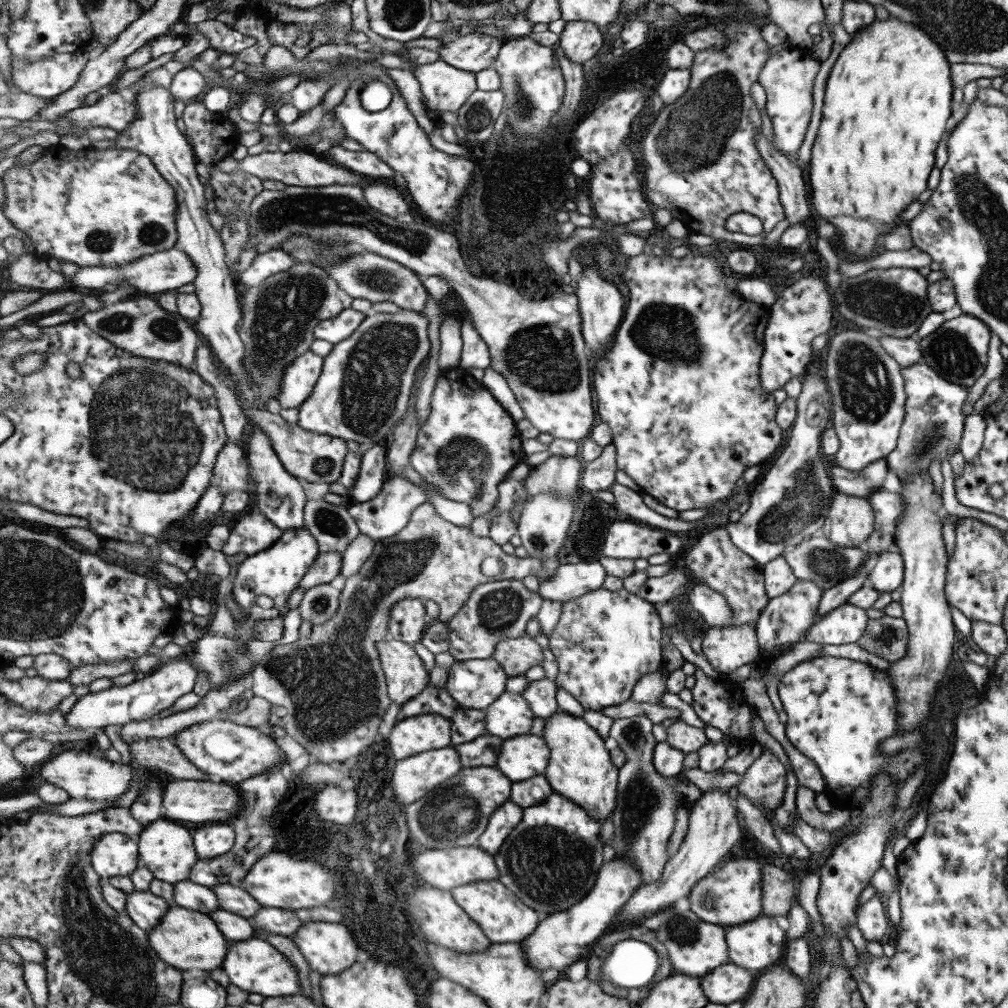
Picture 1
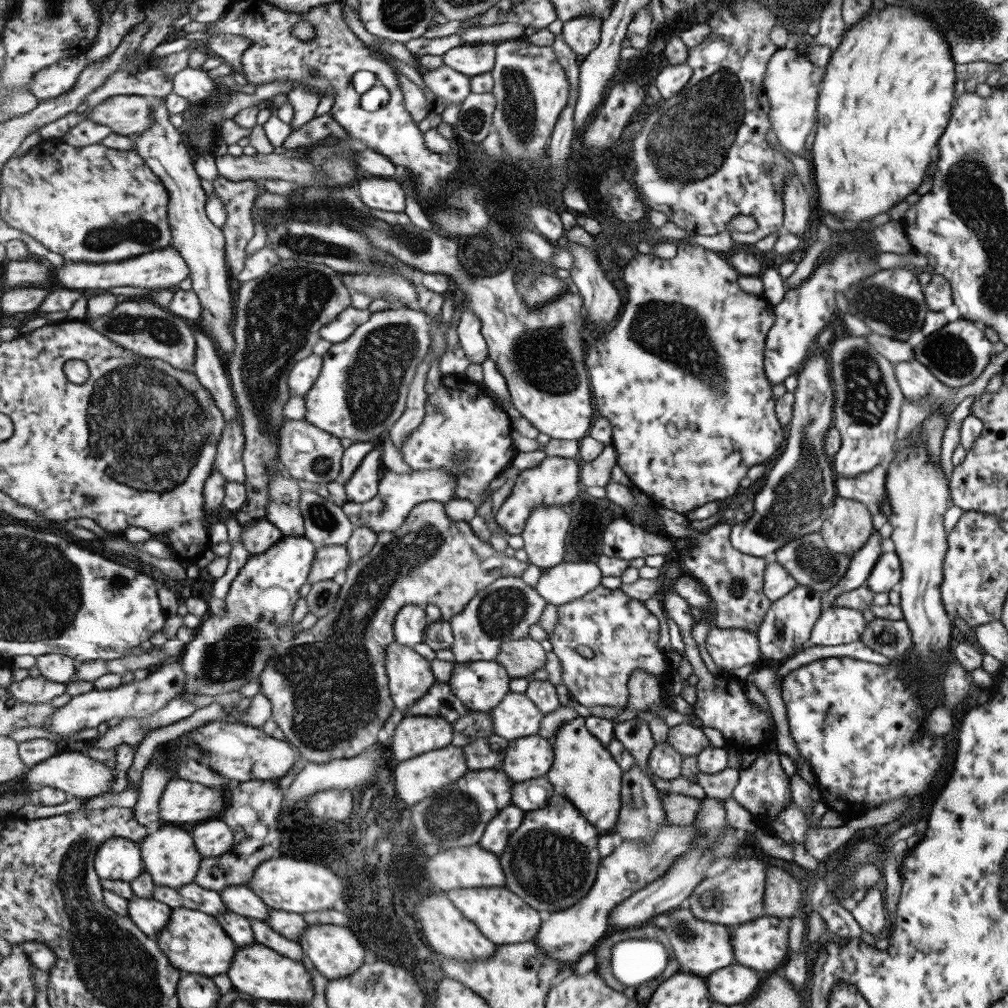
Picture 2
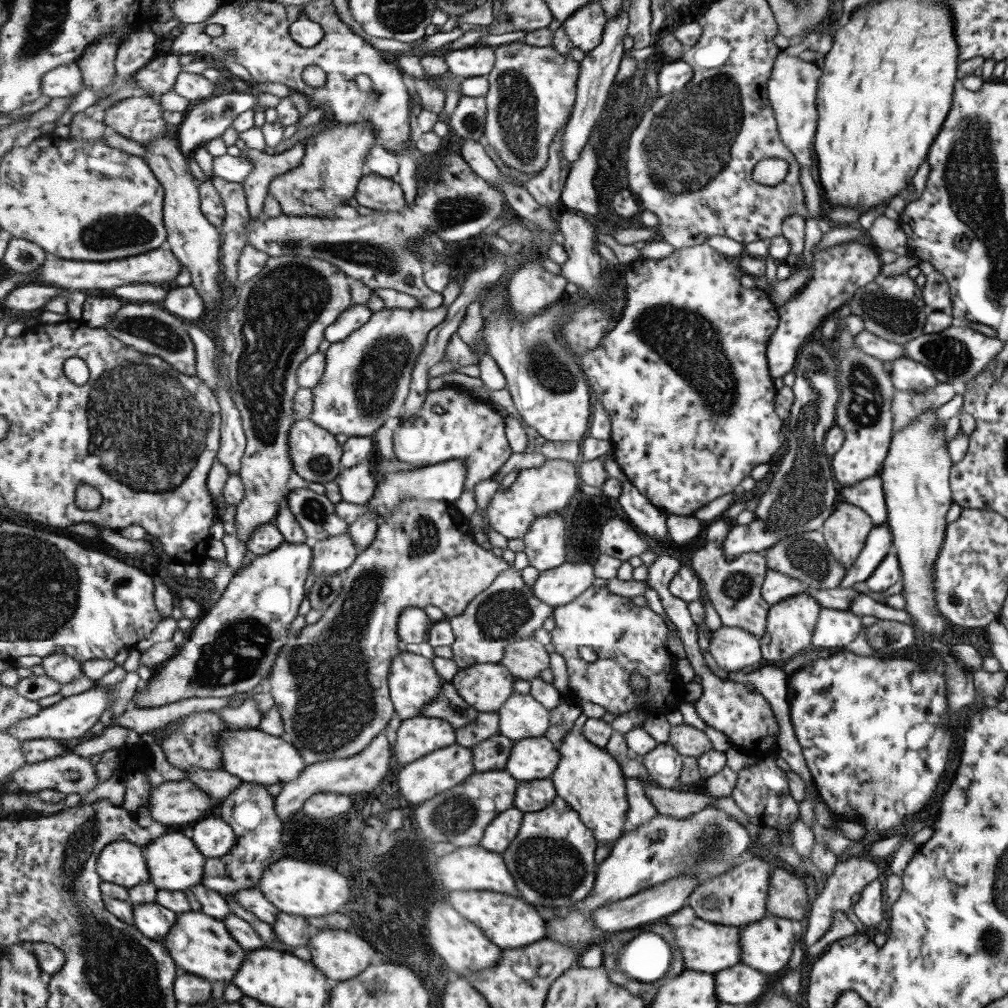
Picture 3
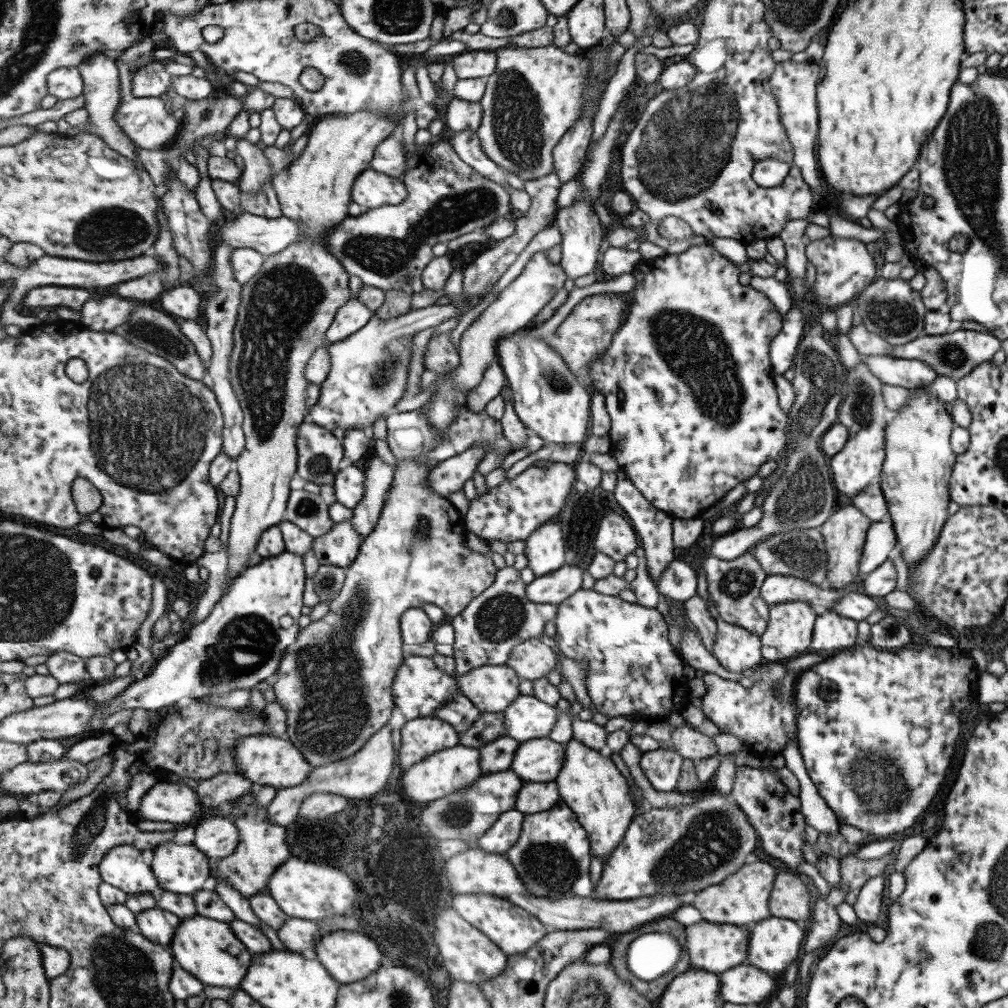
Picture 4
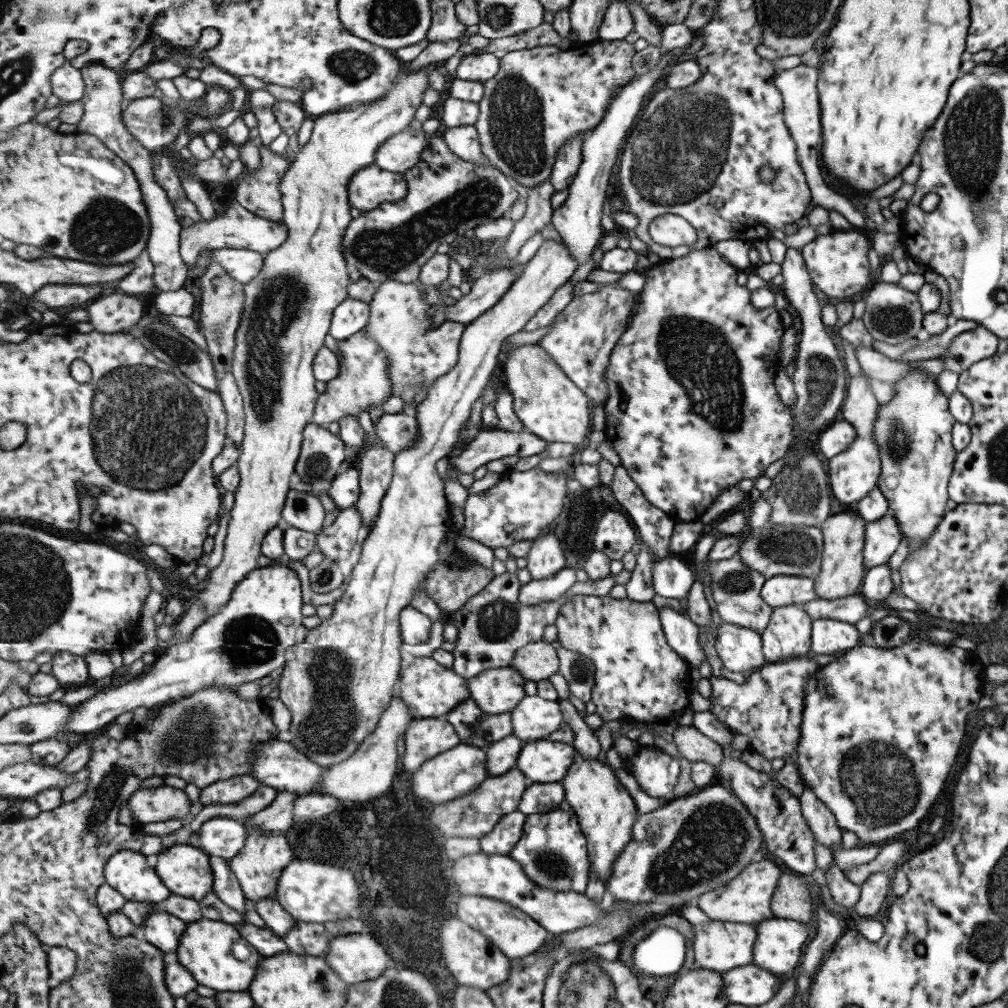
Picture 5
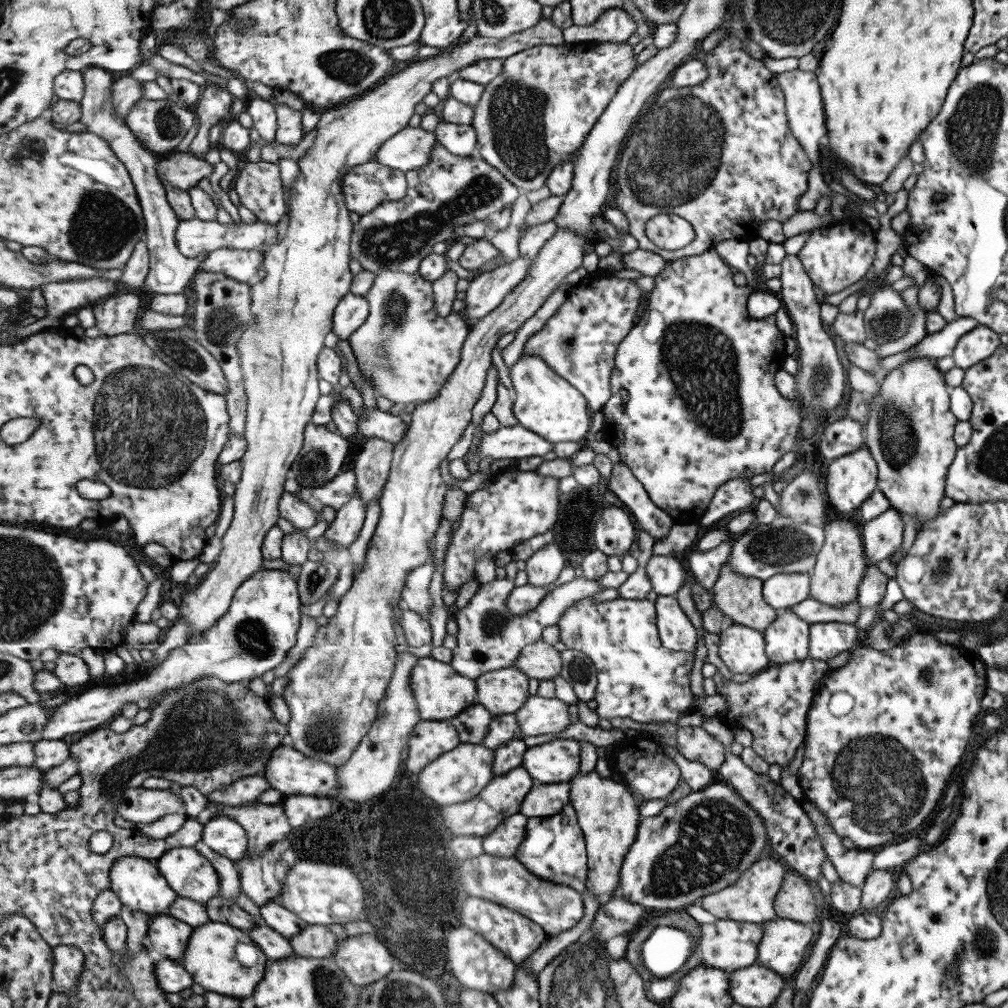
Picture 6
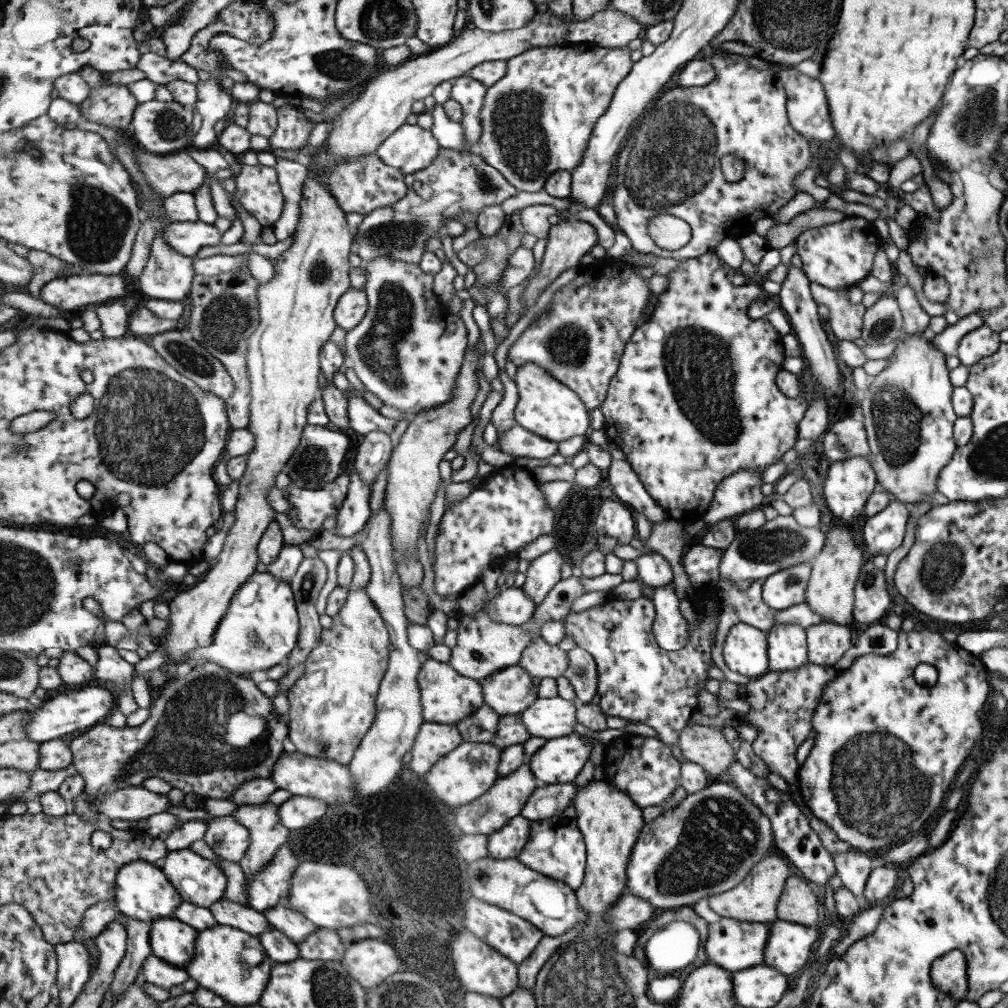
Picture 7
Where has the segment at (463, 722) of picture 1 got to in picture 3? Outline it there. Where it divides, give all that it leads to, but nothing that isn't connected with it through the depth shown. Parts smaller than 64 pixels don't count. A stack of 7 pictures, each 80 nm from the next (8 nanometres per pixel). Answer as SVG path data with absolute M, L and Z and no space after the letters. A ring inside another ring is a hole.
M480 712L468 726L456 729L456 744L473 748L490 736L500 734L500 716L498 712Z

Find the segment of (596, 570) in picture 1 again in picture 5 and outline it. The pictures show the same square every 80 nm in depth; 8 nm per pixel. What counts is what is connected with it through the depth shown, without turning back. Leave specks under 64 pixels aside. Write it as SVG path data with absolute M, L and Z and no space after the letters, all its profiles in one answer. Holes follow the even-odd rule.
M565 567L551 578L533 579L529 584L522 585L520 601L524 605L536 605L549 600L557 600L565 596L577 583L575 568Z

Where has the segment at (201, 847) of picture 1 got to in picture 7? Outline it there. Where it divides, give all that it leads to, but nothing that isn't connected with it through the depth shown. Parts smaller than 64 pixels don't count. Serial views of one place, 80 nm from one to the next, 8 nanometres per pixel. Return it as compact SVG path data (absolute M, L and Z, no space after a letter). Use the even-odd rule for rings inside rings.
M233 815L220 816L208 824L204 840L219 857L239 864L249 852L251 833Z

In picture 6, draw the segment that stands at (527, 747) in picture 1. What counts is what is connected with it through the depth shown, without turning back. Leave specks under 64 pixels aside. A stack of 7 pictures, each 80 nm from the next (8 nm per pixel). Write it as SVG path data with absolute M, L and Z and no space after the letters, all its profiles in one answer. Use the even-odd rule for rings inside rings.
M555 739L529 747L524 754L525 767L538 784L570 781L580 771L581 746L575 739Z

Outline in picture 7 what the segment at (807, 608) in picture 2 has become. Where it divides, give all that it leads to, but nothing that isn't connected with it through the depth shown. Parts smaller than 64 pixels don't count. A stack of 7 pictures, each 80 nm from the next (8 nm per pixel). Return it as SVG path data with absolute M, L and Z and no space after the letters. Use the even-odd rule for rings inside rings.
M795 623L773 625L768 632L769 670L779 673L799 668L808 660L806 629Z

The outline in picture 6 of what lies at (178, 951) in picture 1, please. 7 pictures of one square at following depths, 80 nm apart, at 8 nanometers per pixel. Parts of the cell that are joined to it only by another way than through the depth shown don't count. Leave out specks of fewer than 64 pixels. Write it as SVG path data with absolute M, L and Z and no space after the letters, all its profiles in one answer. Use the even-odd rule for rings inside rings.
M209 922L205 926L195 927L189 939L188 949L185 951L181 963L193 976L194 983L203 986L210 992L221 992L221 994L231 994L237 998L251 998L257 984L263 980L265 970L272 963L270 958L259 948L255 947L255 941L247 931L237 929L223 922Z

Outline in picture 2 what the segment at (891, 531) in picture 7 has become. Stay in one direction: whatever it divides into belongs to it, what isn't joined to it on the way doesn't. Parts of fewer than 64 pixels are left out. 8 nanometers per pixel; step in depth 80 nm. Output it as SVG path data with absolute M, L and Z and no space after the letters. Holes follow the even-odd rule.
M874 531L865 541L865 544L852 554L845 574L821 595L822 608L829 607L840 594L860 587L866 581L871 567L881 554L881 543L883 540L881 535Z

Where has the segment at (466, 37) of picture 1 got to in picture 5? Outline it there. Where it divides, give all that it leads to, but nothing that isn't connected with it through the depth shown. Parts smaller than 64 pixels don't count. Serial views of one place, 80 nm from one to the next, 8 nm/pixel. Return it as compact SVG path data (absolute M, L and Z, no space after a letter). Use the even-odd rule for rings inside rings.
M491 53L465 55L456 69L456 77L460 79L486 83L500 72L501 56Z

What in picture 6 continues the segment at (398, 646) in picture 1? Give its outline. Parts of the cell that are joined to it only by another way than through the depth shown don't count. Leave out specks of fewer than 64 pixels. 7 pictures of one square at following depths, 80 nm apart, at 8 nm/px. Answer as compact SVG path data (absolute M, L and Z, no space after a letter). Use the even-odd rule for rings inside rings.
M432 656L420 658L413 667L410 685L414 692L419 714L423 721L445 721L461 714L463 709L477 704L476 679L459 674L451 663L446 663Z

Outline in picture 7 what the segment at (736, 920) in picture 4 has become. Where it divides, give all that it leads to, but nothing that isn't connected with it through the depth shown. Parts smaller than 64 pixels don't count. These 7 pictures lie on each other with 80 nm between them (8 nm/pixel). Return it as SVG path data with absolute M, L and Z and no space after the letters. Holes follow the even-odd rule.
M775 854L760 862L761 866L753 866L753 874L749 874L749 878L741 882L741 886L735 886L733 890L719 896L708 897L709 906L716 914L721 914L725 918L741 918L743 922L773 923L776 918L775 904L779 904L781 894L783 894L783 882L787 882L789 878L789 868Z

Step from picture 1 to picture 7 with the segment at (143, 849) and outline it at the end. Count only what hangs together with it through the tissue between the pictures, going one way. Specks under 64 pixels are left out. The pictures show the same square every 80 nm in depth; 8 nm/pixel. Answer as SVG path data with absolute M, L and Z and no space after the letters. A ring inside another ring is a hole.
M190 848L170 851L168 857L160 863L162 871L168 876L169 881L177 888L185 902L191 902L197 906L211 908L216 902L225 899L227 890L227 876L219 865L213 860L204 858Z

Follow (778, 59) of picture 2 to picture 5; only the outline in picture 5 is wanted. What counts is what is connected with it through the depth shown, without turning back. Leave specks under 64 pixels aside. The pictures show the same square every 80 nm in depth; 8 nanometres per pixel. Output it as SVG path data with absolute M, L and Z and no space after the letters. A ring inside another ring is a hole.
M799 64L788 70L777 69L775 85L780 91L783 102L783 117L788 133L795 143L795 154L797 154L797 163L801 167L807 186L810 190L810 208L822 206L827 210L836 210L845 220L853 227L864 227L865 216L863 212L855 209L843 195L839 195L829 189L823 178L819 167L820 161L820 144L821 144L821 125L820 125L820 106L816 91L818 67L809 67Z

